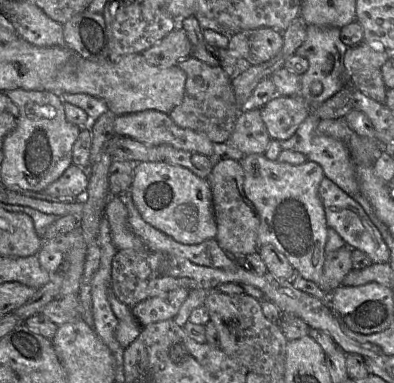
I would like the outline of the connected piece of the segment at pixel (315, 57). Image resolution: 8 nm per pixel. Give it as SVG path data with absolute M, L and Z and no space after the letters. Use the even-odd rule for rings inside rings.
M307 25L305 40L295 53L307 58L309 62L307 71L300 75L301 89L299 95L307 100L313 108L319 106L345 87L343 57L347 49L348 46L340 39L340 28ZM315 80L320 81L323 86L319 95L313 95L311 92L311 84Z

